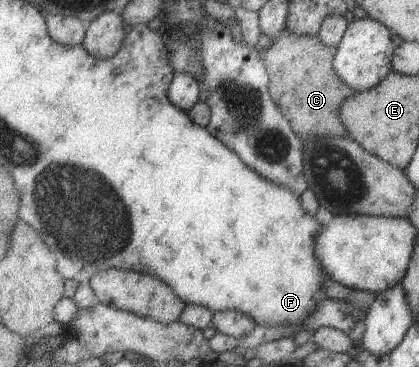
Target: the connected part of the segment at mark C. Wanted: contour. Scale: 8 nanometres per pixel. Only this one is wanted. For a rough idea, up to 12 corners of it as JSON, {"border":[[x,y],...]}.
{"border":[[284,31],[262,56],[302,140],[345,134],[336,47]]}

